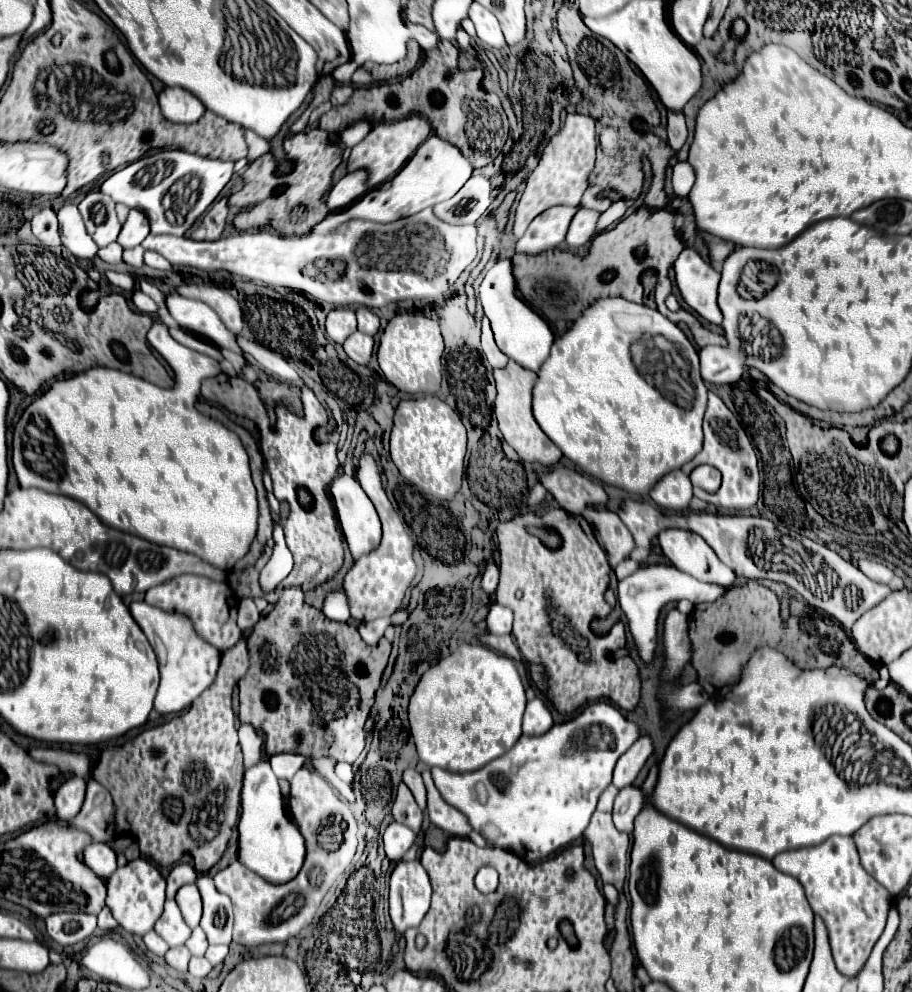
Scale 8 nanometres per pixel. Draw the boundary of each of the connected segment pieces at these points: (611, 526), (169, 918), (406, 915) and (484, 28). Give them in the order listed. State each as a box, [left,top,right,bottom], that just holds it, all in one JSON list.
[[581,508,635,568],[155,900,191,946],[391,860,431,934],[469,2,507,48]]

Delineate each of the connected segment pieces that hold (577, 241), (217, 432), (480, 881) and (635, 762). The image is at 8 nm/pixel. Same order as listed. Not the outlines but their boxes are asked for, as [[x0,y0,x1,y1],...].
[[565,208,599,248],[12,368,259,570],[475,866,498,892],[613,734,653,788]]

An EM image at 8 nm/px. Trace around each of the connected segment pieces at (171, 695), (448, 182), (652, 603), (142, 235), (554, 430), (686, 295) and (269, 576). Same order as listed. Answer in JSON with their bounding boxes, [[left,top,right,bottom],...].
[[129,602,221,714],[313,134,473,234],[619,564,723,664],[117,210,149,248],[533,298,707,494],[675,248,721,324],[261,523,293,592]]

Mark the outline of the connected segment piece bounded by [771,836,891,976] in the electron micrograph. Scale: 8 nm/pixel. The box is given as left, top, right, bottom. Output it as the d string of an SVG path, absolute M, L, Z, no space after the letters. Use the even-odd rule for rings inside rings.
M833 836L817 846L781 852L771 860L771 864L779 872L789 874L801 882L811 910L823 918L829 930L837 970L843 976L857 976L885 928L891 894L865 872L859 862L853 838Z

